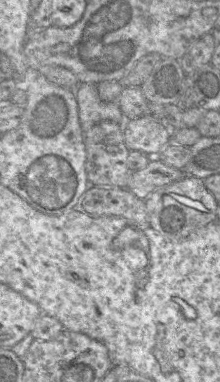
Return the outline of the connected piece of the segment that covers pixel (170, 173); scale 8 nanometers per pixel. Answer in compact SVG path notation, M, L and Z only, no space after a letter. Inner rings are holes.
M151 157L146 167L132 174L126 188L138 198L145 200L156 189L184 176L183 170L166 165L158 157Z

